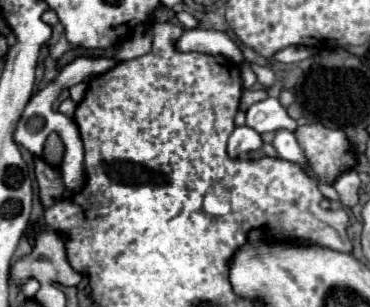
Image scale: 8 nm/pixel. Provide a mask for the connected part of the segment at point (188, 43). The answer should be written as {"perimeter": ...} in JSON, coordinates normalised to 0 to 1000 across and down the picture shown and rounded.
{"perimeter":[[[522,91],[500,98],[500,111],[478,130],[478,163],[495,169],[543,169],[543,176],[597,176],[635,208],[657,202],[657,176],[646,150],[619,124],[614,104],[592,98],[549,98],[549,91]]]}

